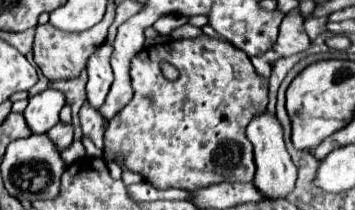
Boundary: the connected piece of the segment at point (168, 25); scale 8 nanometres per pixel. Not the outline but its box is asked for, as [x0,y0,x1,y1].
[154,16,188,36]

